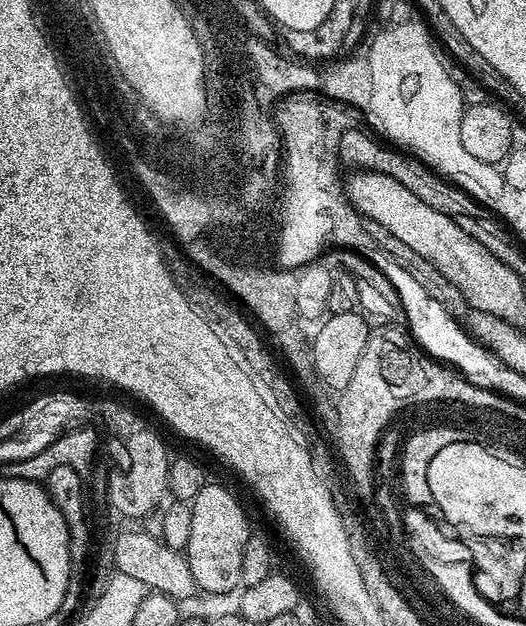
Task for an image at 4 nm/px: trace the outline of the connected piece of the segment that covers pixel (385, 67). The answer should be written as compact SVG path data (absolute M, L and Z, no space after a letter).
M418 19L379 29L370 45L370 54L364 57L374 97L373 113L364 117L367 126L379 138L413 155L439 177L458 186L471 202L494 206L508 188L506 174L499 166L474 158L460 143L462 89L446 70L431 30Z

